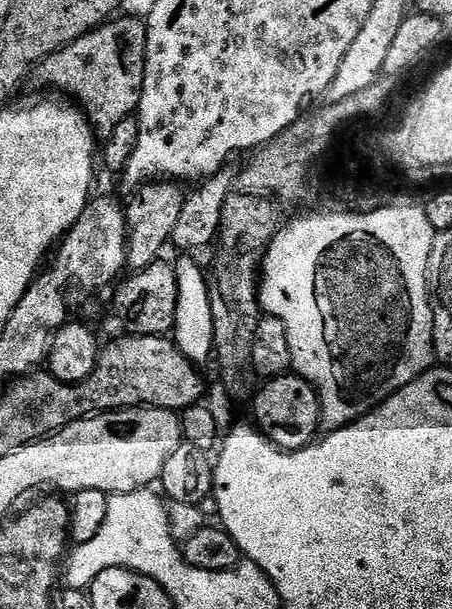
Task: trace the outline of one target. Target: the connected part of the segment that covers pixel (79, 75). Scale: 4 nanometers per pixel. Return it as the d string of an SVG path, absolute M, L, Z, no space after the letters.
M115 17L97 30L91 30L83 38L48 55L36 67L36 75L44 85L62 94L78 97L77 105L89 118L95 135L102 140L116 132L116 124L120 124L120 120L131 117L137 111L144 88L146 24L141 17L122 17Z

